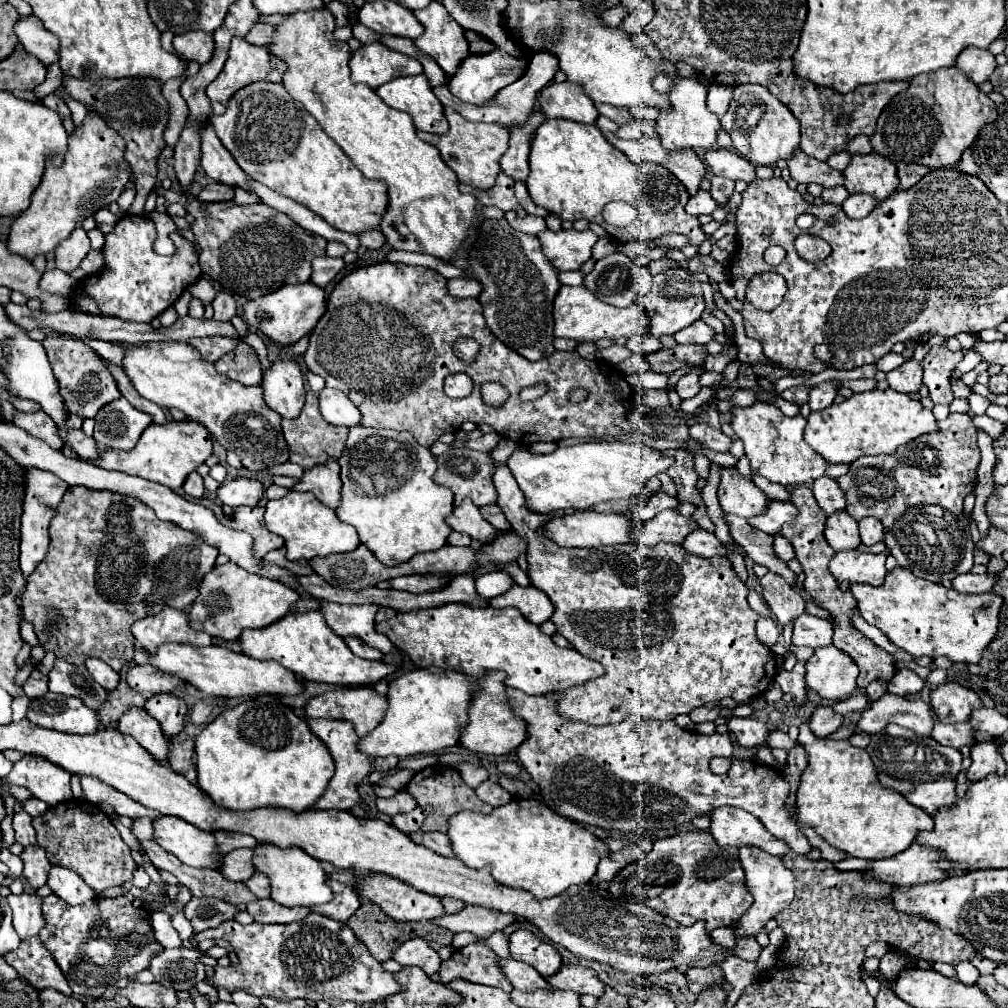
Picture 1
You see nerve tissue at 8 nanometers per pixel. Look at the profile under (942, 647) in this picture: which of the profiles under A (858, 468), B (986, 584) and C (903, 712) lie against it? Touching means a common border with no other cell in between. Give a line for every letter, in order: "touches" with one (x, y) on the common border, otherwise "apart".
A: touches (918, 576)
B: touches (969, 592)
C: apart

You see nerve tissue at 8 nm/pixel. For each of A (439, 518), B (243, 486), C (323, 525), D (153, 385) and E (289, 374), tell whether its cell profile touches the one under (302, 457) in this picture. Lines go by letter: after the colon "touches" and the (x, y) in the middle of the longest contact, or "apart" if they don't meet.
A: touches (345, 444)
B: apart
C: apart
D: touches (284, 439)
E: touches (300, 411)

